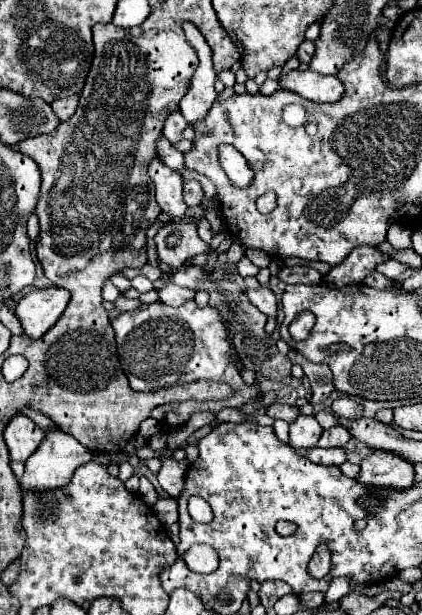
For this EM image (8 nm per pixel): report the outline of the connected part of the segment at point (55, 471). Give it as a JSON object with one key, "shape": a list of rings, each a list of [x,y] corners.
{"shape":[[[50,428],[44,432],[44,440],[38,446],[38,450],[26,460],[26,470],[24,476],[20,478],[20,486],[24,490],[32,490],[32,492],[44,492],[44,490],[56,490],[62,488],[70,482],[74,470],[92,460],[92,452],[88,448],[84,448],[74,436],[66,434],[60,428]]]}

